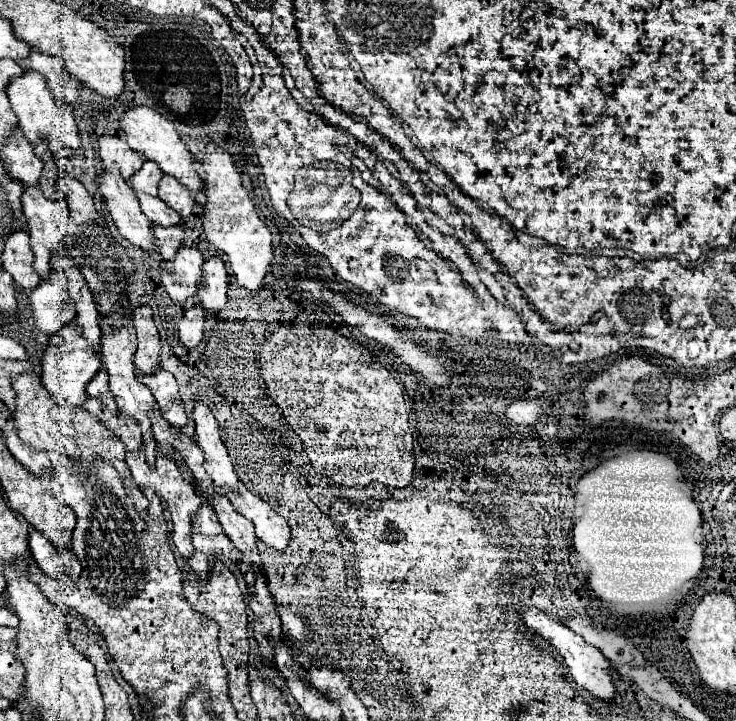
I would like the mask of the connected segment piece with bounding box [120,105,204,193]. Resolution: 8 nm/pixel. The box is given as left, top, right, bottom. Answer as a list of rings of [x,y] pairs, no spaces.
[[[136,105],[130,111],[126,111],[122,115],[122,127],[120,127],[120,135],[124,137],[124,141],[130,145],[130,149],[142,153],[146,159],[158,163],[158,167],[162,169],[162,173],[170,173],[174,175],[182,185],[186,185],[190,191],[198,191],[204,193],[204,181],[196,171],[196,163],[190,157],[190,151],[184,147],[180,135],[176,133],[176,127],[158,111]]]

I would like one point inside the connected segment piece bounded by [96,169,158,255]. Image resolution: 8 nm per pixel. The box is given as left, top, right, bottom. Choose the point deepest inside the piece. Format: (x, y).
(121, 200)

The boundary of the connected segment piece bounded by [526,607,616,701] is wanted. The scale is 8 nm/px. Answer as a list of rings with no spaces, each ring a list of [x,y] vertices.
[[[528,607],[526,625],[532,631],[544,635],[544,639],[548,639],[560,651],[560,655],[564,657],[564,661],[566,661],[566,665],[570,669],[570,675],[574,677],[576,685],[582,685],[586,691],[590,691],[594,697],[598,697],[602,701],[614,699],[616,687],[614,687],[614,681],[612,681],[612,667],[610,667],[610,661],[600,653],[600,649],[588,645],[578,633],[572,633],[572,629],[564,627],[558,621],[552,621],[548,615],[544,615],[542,611],[538,611],[536,607]]]

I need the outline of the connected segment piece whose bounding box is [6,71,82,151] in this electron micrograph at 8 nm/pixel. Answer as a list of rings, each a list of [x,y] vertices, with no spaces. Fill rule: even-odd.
[[[26,71],[22,77],[16,77],[10,81],[10,85],[6,87],[6,95],[10,99],[10,105],[14,109],[14,113],[18,115],[18,125],[24,133],[24,137],[36,145],[40,139],[54,139],[60,141],[62,145],[66,145],[72,151],[78,151],[82,141],[80,141],[80,133],[78,133],[78,125],[74,121],[74,117],[64,119],[62,109],[56,105],[46,79],[40,73],[34,71]]]

